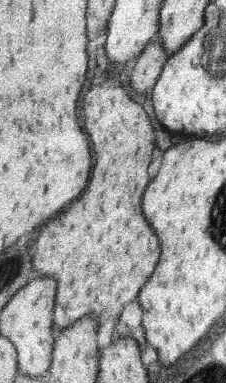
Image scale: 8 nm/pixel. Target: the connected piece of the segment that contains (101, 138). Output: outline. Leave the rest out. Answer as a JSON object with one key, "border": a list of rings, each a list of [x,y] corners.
{"border":[[[107,77],[94,85],[84,98],[84,114],[86,120],[92,122],[92,126],[84,128],[90,134],[92,142],[96,142],[92,144],[92,150],[96,150],[98,162],[96,170],[92,172],[92,182],[88,184],[88,190],[84,190],[84,194],[76,202],[72,202],[64,214],[42,226],[32,260],[34,270],[37,270],[40,277],[54,277],[60,282],[55,306],[55,330],[59,332],[88,315],[94,315],[99,325],[110,318],[118,321],[122,310],[132,300],[136,300],[142,286],[154,274],[154,268],[158,266],[163,252],[159,236],[146,220],[142,210],[142,196],[151,184],[148,170],[156,148],[156,130],[150,114],[140,102],[132,98],[130,90],[122,84],[122,80]]]}

